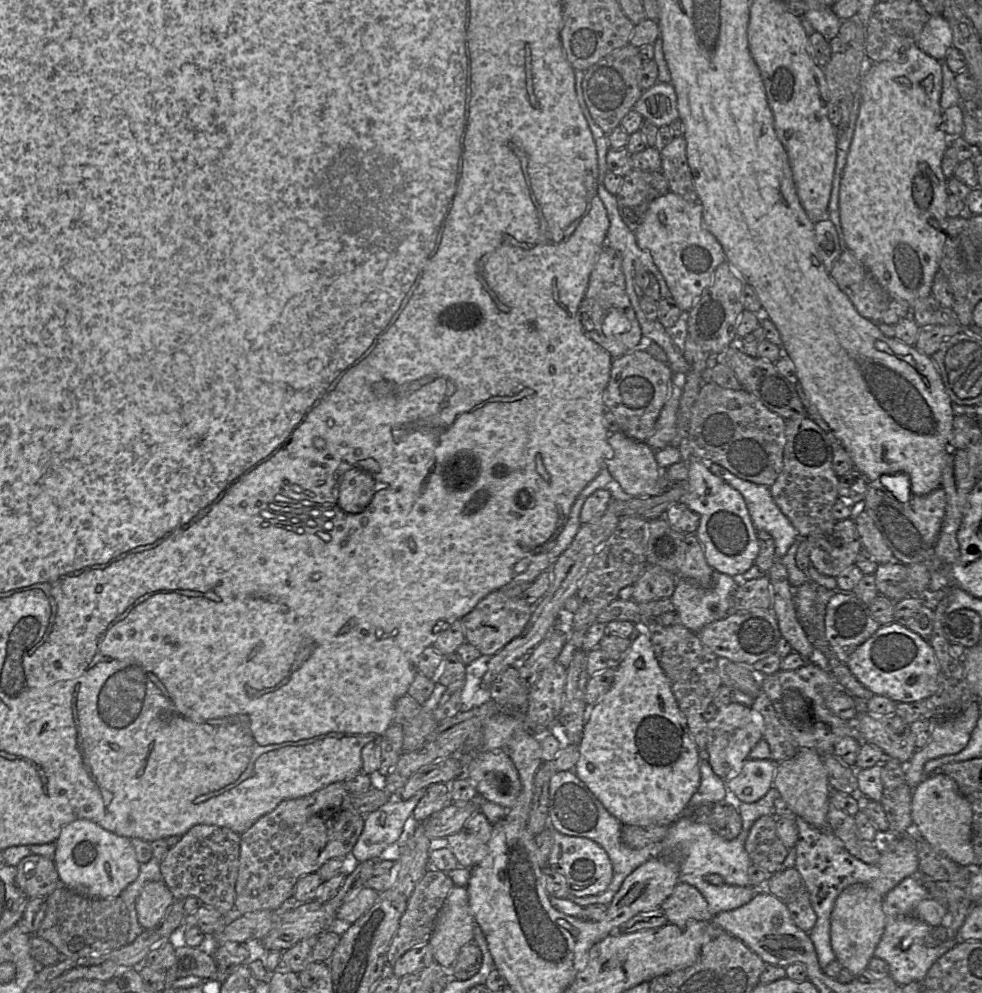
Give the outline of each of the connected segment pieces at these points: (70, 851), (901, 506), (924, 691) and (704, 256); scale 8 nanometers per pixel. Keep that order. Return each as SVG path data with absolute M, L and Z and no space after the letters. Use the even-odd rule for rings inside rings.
M90 820L63 827L56 840L54 863L61 885L92 898L117 898L139 876L140 863L129 838L119 836Z
M879 479L868 482L863 503L864 509L882 534L893 556L902 564L910 565L929 559L939 537L946 511L946 493L942 486L926 495L914 495L907 502L900 502L891 495Z
M898 622L881 625L864 643L849 656L847 667L857 680L875 695L885 696L894 702L926 700L939 688L939 664L928 640Z
M671 191L652 201L634 235L637 245L652 257L671 298L682 311L675 324L666 329L672 343L682 353L688 337L686 314L711 284L718 265L726 261L723 249L703 224L701 204L686 201Z

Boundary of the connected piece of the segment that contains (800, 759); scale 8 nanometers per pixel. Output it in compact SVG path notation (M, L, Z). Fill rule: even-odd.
M799 748L795 755L777 764L773 787L779 791L794 815L816 828L828 829L827 813L832 788L828 782L822 755L813 749Z

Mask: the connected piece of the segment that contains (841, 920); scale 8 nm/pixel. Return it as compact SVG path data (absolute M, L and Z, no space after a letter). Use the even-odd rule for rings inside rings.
M862 883L846 887L837 897L830 917L830 940L836 960L854 976L860 975L874 957L874 951L884 933L886 916L884 896Z

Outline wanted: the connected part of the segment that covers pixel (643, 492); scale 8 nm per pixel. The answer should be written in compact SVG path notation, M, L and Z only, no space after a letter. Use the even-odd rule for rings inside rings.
M620 430L608 436L609 455L604 467L610 472L613 480L629 497L650 497L659 495L657 480L662 469L655 460L655 451L646 442L636 441Z

